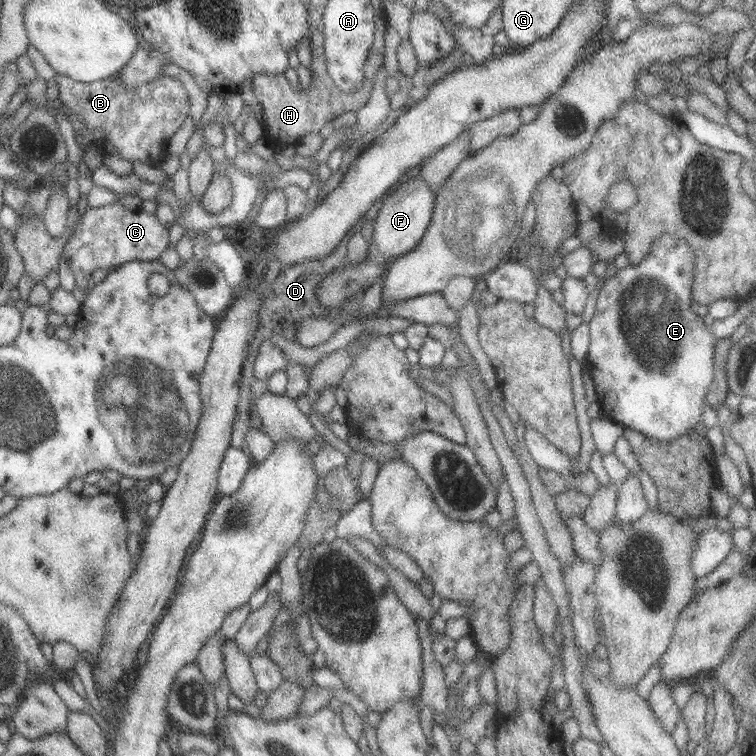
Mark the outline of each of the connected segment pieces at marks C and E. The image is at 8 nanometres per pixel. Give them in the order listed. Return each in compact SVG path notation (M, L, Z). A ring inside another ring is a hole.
M117 196L113 203L88 208L81 214L71 236L62 247L61 258L71 270L75 288L85 294L91 287L89 278L94 270L105 268L109 272L127 262L157 261L159 254L170 249L167 245L167 229L159 224L153 214L143 211L141 207L131 210L123 206Z
M665 231L661 233L650 245L652 248L639 264L617 269L616 274L607 279L597 298L595 298L595 311L588 323L588 349L585 357L586 368L594 385L595 401L599 405L599 415L608 421L613 421L624 427L627 432L635 431L643 434L651 440L673 440L676 436L690 431L702 416L702 411L706 405L705 396L711 384L713 374L713 346L716 340L708 332L708 322L695 315L691 310L691 284L694 276L694 252L685 244L685 241L675 237L675 235Z

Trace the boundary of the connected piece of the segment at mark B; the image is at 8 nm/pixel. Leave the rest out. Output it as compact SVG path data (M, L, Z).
M159 74L145 85L129 87L115 81L103 79L90 83L80 83L70 78L55 75L59 99L75 107L78 120L85 126L85 133L101 130L100 140L113 150L113 155L121 160L156 166L164 156L167 138L181 126L186 118L189 104L185 89L177 79Z

